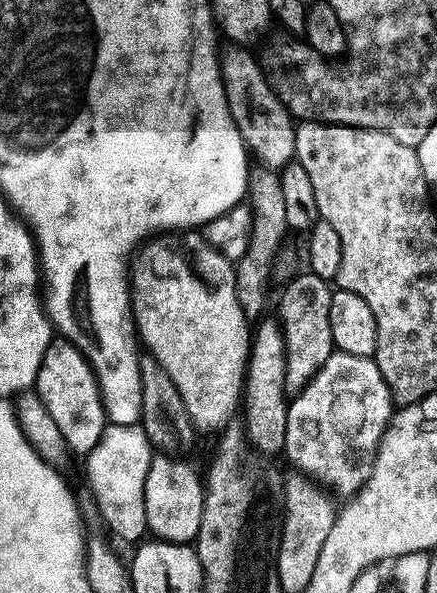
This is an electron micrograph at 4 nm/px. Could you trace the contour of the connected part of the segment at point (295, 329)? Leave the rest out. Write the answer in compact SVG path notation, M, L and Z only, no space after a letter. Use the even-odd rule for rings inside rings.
M312 273L304 274L297 276L294 274L288 280L290 283L286 285L285 293L281 297L279 319L285 332L285 360L287 361L285 390L289 393L303 390L335 351L331 337L333 291L326 280Z

